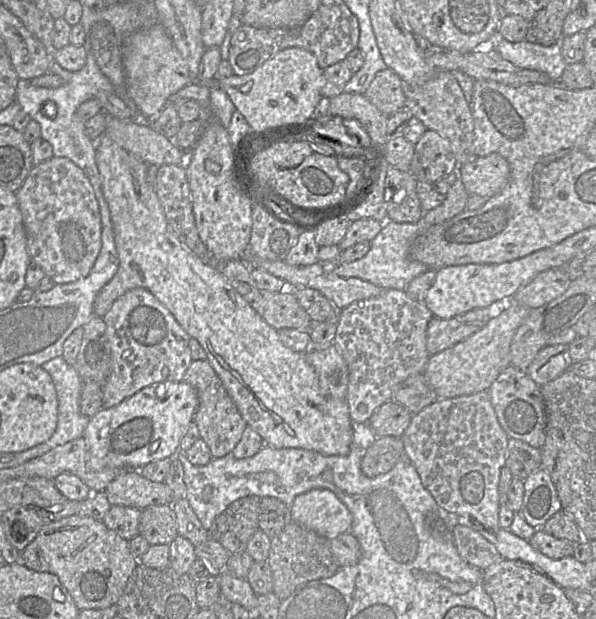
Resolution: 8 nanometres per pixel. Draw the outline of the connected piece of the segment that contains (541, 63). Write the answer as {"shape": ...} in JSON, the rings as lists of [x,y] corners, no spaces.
{"shape":[[[496,38],[493,47],[504,60],[519,68],[545,73],[554,82],[559,82],[567,64],[561,53],[561,42],[545,47],[527,41],[511,43]]]}

